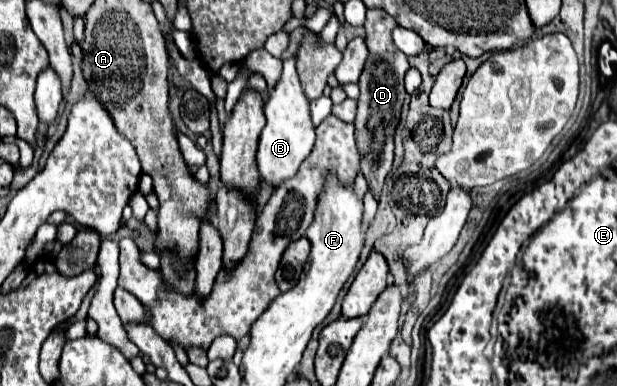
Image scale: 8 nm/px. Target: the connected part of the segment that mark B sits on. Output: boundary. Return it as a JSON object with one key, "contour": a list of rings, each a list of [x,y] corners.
{"contour":[[[295,56],[287,58],[283,62],[283,76],[279,84],[271,90],[269,100],[265,104],[265,118],[267,124],[259,138],[259,150],[257,150],[257,166],[259,176],[263,182],[279,186],[281,182],[293,178],[301,166],[301,162],[309,156],[313,142],[315,142],[315,126],[311,124],[309,116],[309,102],[301,90],[297,72],[295,72]]]}

